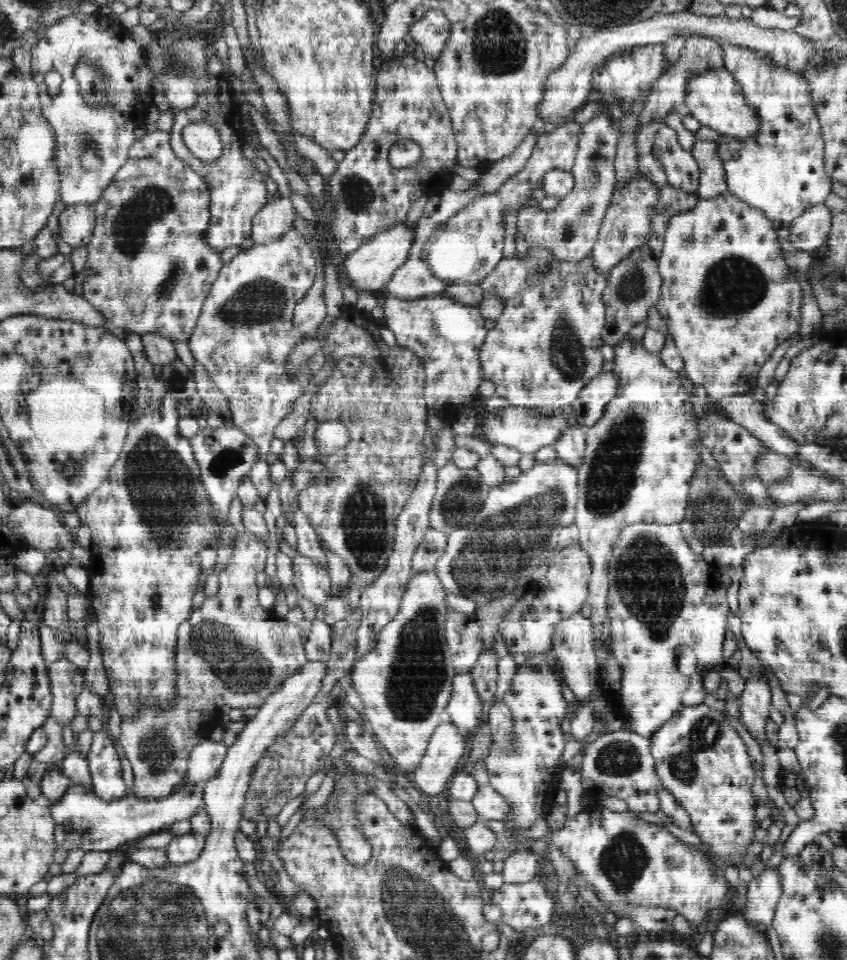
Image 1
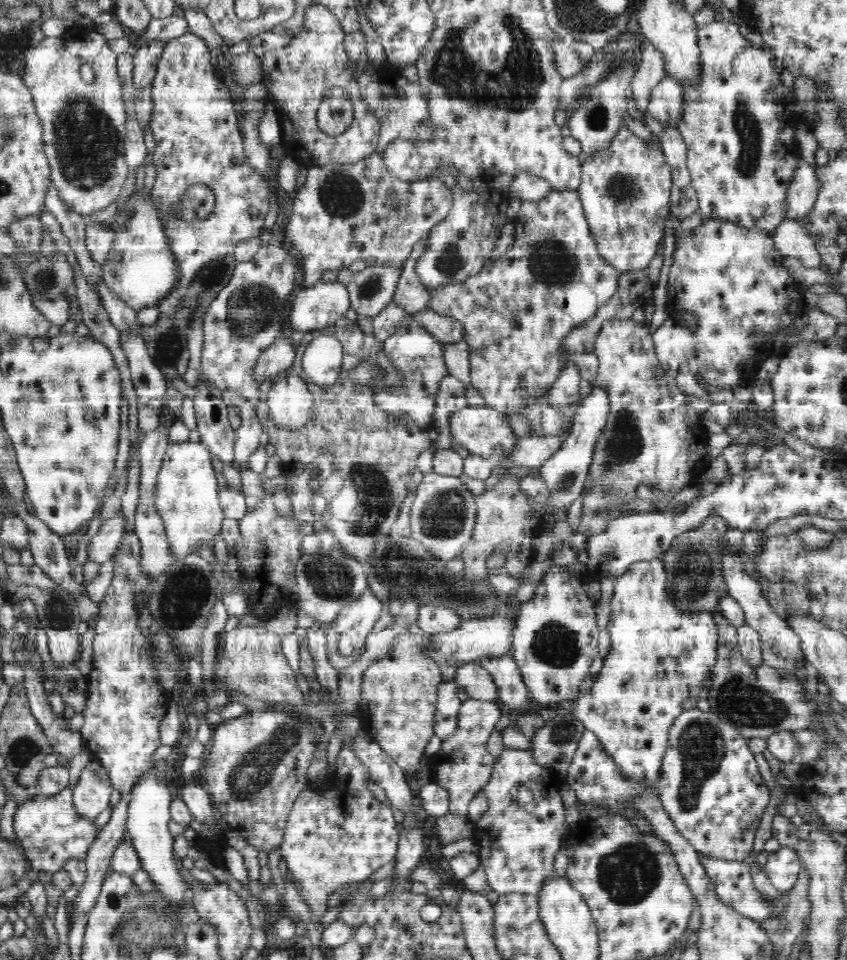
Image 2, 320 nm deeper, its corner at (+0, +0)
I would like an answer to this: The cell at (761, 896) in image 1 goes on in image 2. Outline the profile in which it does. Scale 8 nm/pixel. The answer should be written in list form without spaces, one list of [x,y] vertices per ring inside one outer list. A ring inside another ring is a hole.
[[[781,847],[777,852],[770,853],[764,866],[768,879],[782,894],[794,887],[803,868],[795,850],[787,847]]]

